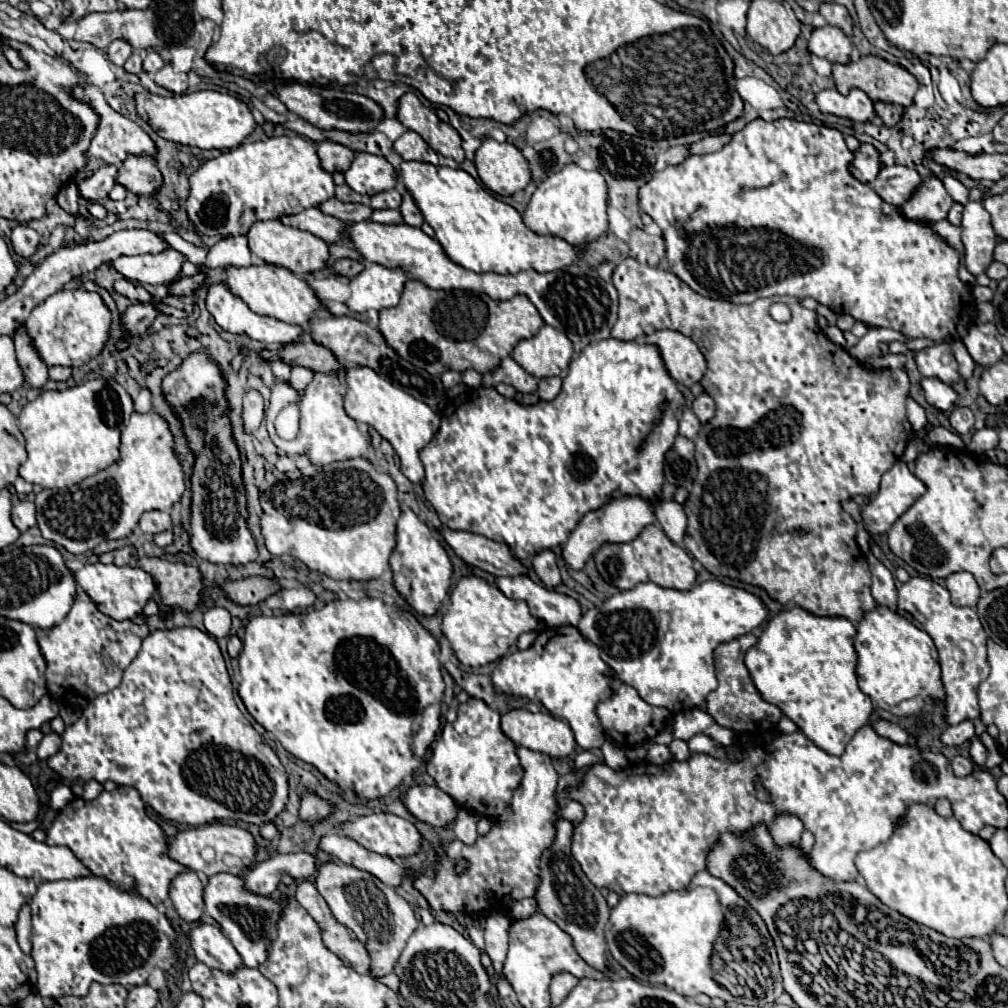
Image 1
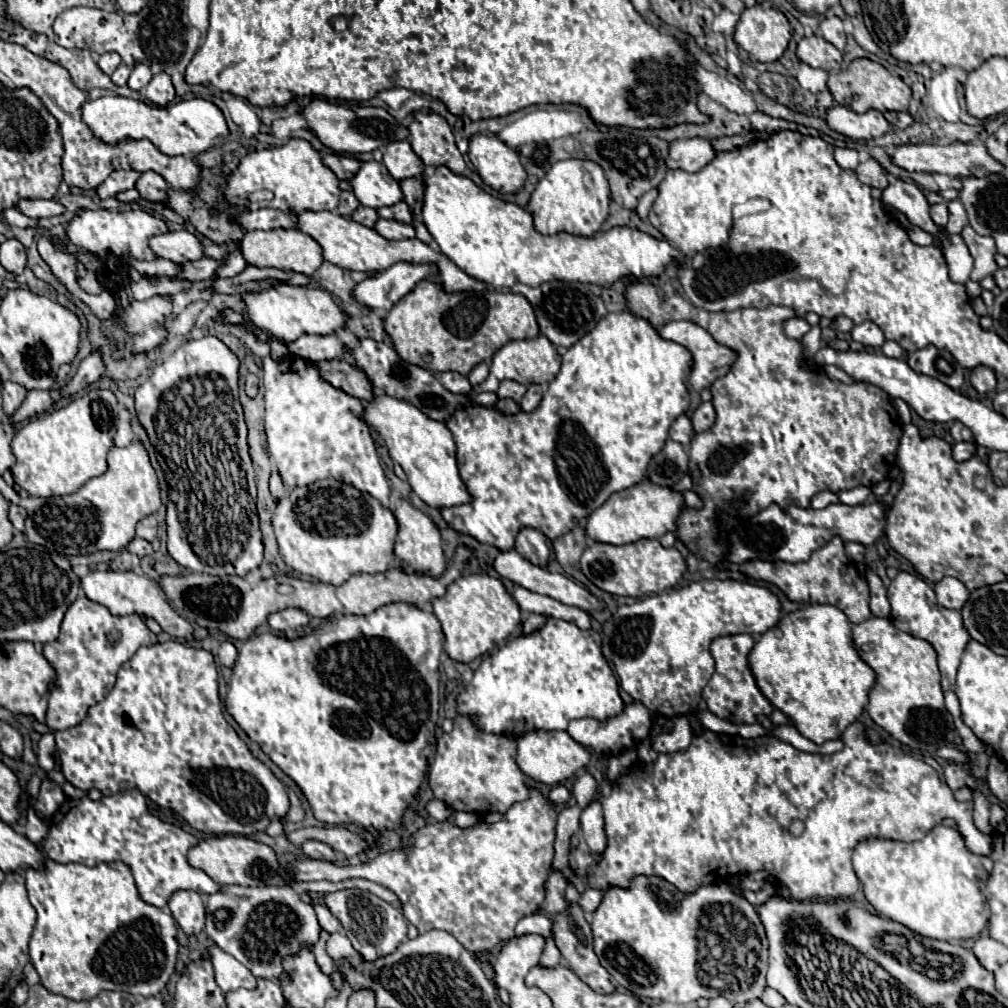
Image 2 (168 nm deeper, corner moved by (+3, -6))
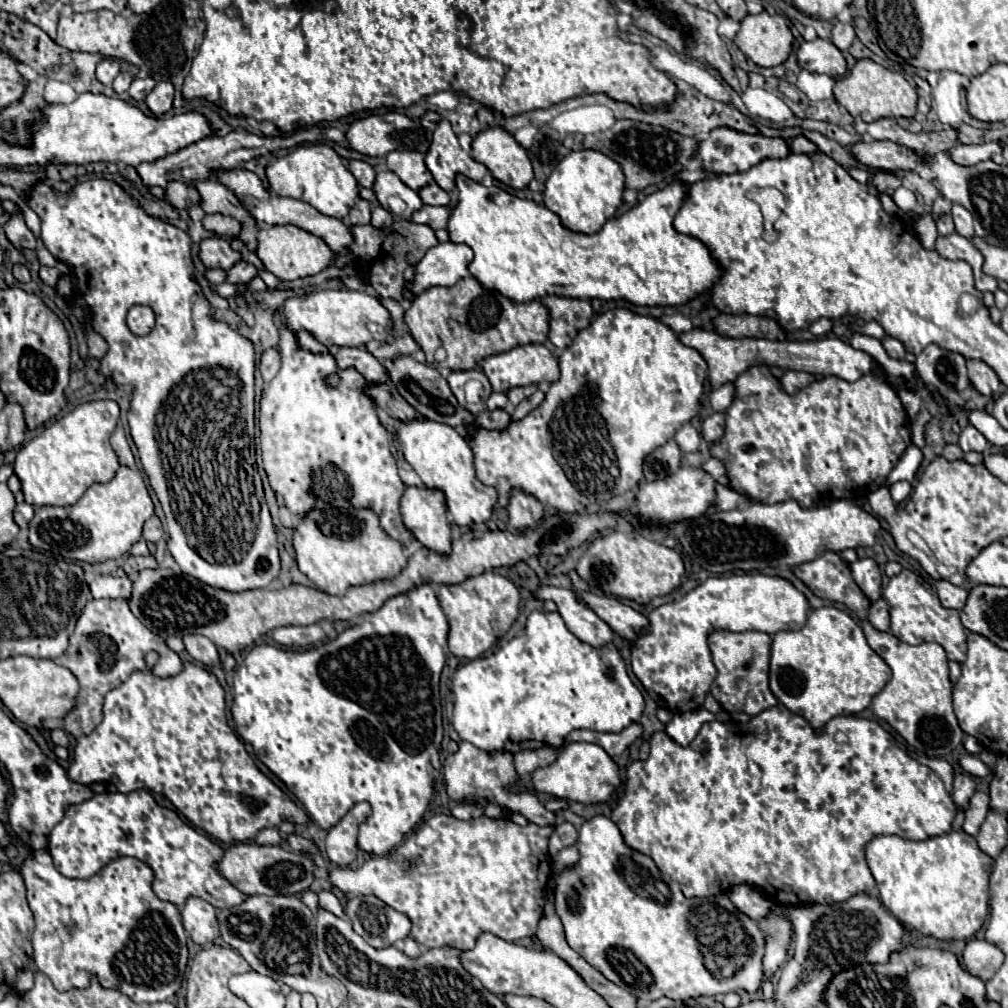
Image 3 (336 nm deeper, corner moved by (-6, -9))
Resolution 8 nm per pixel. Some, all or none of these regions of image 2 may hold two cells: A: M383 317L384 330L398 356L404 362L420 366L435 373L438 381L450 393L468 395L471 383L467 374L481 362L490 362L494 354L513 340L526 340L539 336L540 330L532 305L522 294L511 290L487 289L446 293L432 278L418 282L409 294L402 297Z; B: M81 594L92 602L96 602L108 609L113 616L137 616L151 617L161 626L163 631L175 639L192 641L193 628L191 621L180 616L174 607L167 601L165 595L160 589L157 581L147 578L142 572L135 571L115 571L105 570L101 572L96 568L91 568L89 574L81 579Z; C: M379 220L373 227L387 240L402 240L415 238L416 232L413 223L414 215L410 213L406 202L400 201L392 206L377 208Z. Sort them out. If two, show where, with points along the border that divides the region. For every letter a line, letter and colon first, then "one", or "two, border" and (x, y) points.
A: two, border (436, 376), (442, 371), (449, 370), (457, 371), (465, 376)
B: one
C: two, border (379, 218), (386, 217), (390, 220), (403, 221), (412, 225)

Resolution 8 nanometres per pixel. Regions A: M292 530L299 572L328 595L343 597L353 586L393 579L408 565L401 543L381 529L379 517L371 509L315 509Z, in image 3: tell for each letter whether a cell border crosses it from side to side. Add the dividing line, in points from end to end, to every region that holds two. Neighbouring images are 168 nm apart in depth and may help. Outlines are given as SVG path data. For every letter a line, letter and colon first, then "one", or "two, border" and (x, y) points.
A: one

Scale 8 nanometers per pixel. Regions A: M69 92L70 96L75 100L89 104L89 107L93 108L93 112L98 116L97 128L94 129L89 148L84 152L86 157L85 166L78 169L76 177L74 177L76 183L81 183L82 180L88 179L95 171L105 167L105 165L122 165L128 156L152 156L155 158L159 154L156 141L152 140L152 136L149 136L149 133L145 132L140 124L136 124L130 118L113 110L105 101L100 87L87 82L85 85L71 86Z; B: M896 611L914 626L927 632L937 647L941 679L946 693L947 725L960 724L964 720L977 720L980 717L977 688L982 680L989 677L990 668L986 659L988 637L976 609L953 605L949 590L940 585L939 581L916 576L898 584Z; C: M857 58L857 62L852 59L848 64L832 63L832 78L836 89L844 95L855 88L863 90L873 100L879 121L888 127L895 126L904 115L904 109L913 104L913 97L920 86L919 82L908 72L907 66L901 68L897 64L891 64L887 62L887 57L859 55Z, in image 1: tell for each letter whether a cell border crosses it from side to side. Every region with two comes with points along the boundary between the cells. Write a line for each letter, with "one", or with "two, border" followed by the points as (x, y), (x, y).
A: one
B: one
C: two, border (874, 103), (877, 100), (887, 101), (895, 103), (903, 109)

